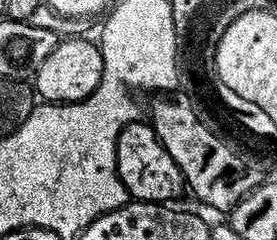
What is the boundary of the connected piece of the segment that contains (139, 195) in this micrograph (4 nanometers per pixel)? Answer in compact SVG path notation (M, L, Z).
M137 120L126 124L118 136L116 145L116 171L126 188L129 199L138 202L172 204L180 193L185 193L186 183L174 156L166 152L162 140L152 131L147 121Z

